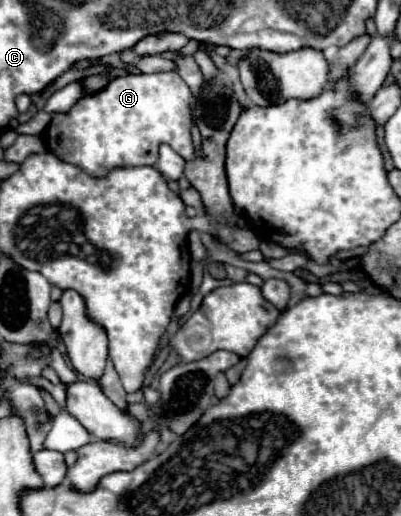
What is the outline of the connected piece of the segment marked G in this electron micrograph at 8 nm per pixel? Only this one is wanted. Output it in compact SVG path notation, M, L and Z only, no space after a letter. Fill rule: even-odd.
M177 72L119 76L109 82L107 88L81 98L69 112L53 114L53 120L45 132L45 144L57 158L83 168L91 176L105 176L117 166L153 166L157 162L157 148L163 142L167 142L185 160L191 160L193 142L189 128L189 98L189 86Z

